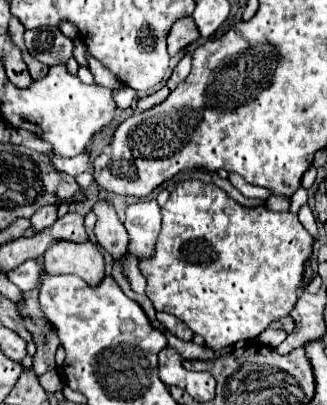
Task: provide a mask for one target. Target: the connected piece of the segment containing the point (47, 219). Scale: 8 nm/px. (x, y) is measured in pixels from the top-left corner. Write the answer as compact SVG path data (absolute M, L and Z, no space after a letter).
M50 204L50 206L46 206L46 208L38 208L38 212L30 218L32 226L36 228L36 232L40 232L40 230L44 230L46 226L54 224L54 220L58 218L56 212L58 212L58 204Z

